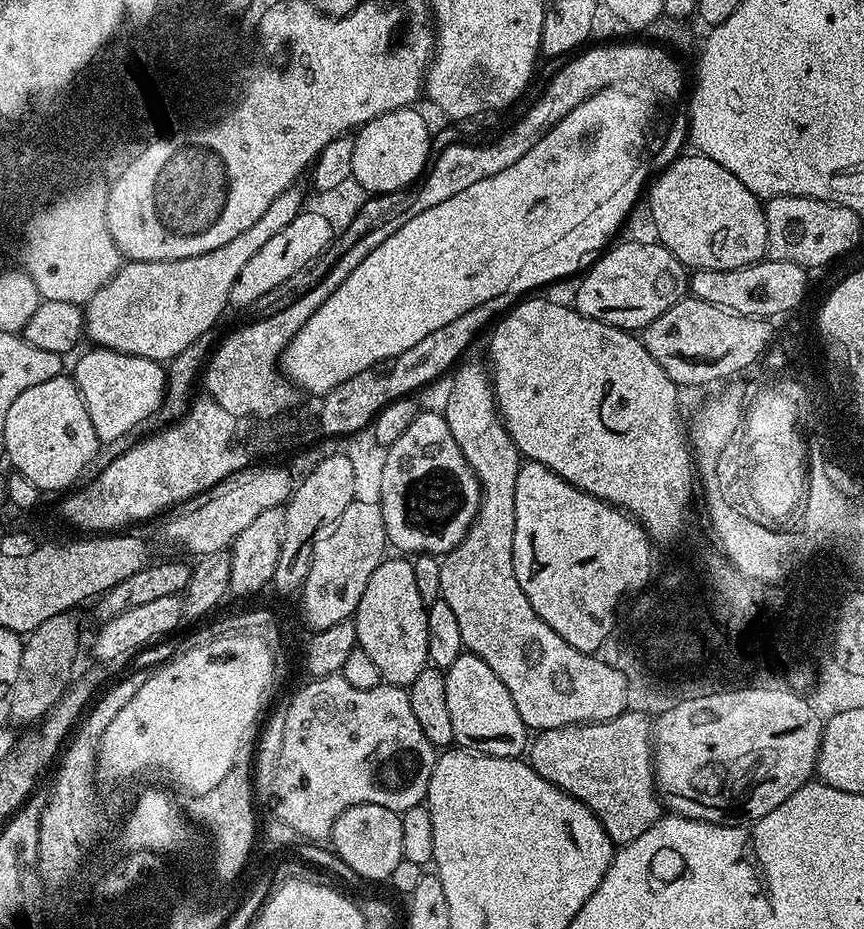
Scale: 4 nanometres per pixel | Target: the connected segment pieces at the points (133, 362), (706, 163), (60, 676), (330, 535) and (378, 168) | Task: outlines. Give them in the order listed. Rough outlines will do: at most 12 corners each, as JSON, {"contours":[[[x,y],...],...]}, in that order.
{"contours":[[[99,346],[76,364],[94,434],[136,432],[165,365]],[[681,154],[651,181],[658,240],[689,270],[768,256],[764,204]],[[72,612],[23,641],[10,717],[43,720],[67,691],[80,648]],[[353,500],[315,542],[309,629],[355,615],[388,543],[379,503]],[[418,109],[355,133],[352,180],[368,194],[425,175],[433,148]]]}

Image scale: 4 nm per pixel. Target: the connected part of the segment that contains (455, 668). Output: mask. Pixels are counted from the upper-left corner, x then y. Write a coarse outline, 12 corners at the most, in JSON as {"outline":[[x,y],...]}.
{"outline":[[465,651],[444,672],[461,749],[519,757],[530,730],[498,674]]}

